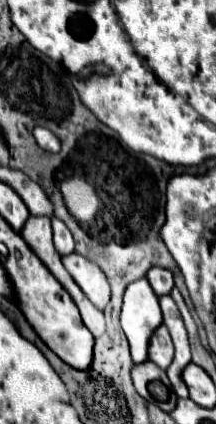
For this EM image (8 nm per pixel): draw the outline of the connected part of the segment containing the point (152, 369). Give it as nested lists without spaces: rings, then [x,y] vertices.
[[[143,362],[143,364],[139,364],[139,366],[133,366],[133,370],[131,370],[131,376],[133,376],[133,384],[135,384],[135,388],[137,388],[137,392],[147,400],[147,402],[153,402],[153,396],[149,394],[149,390],[147,390],[147,384],[149,382],[153,382],[153,380],[159,380],[161,378],[161,368],[159,366],[155,366],[153,362]]]

